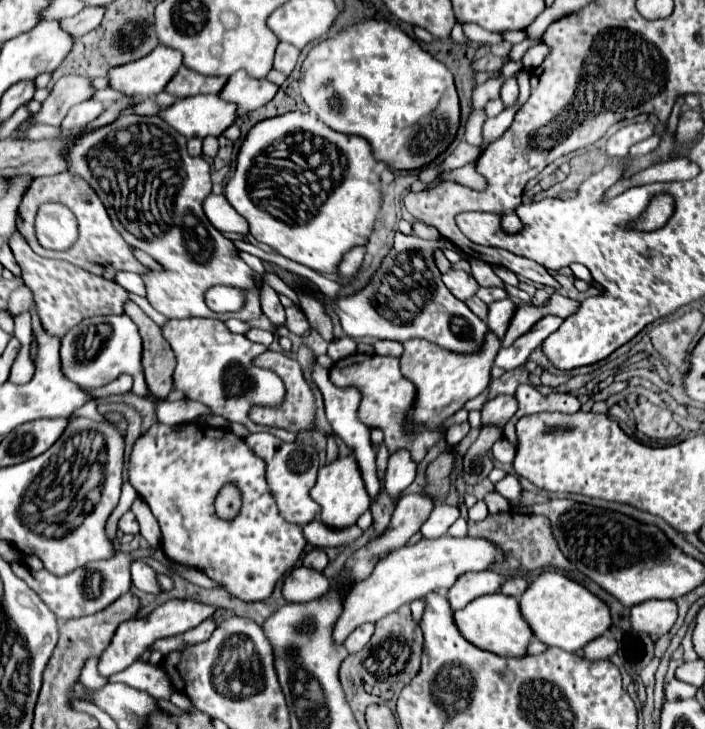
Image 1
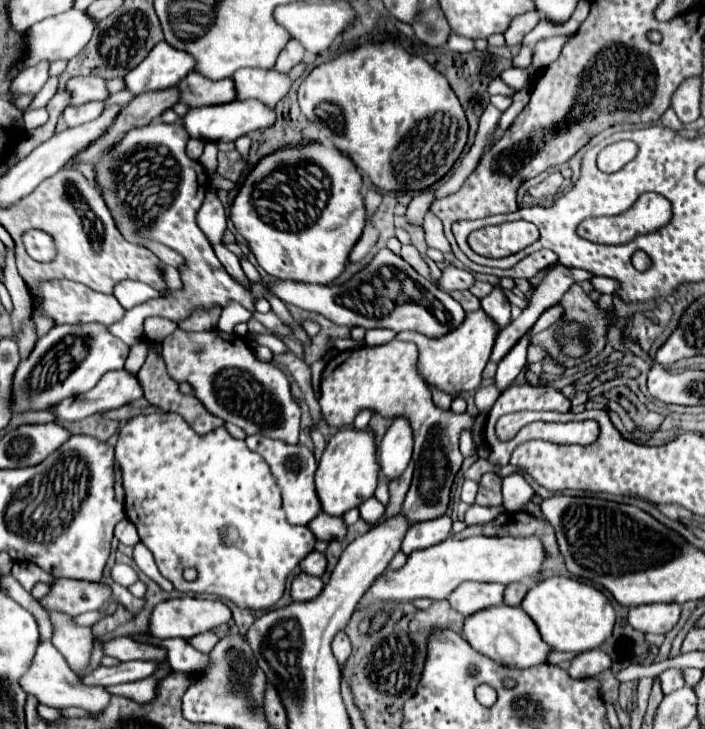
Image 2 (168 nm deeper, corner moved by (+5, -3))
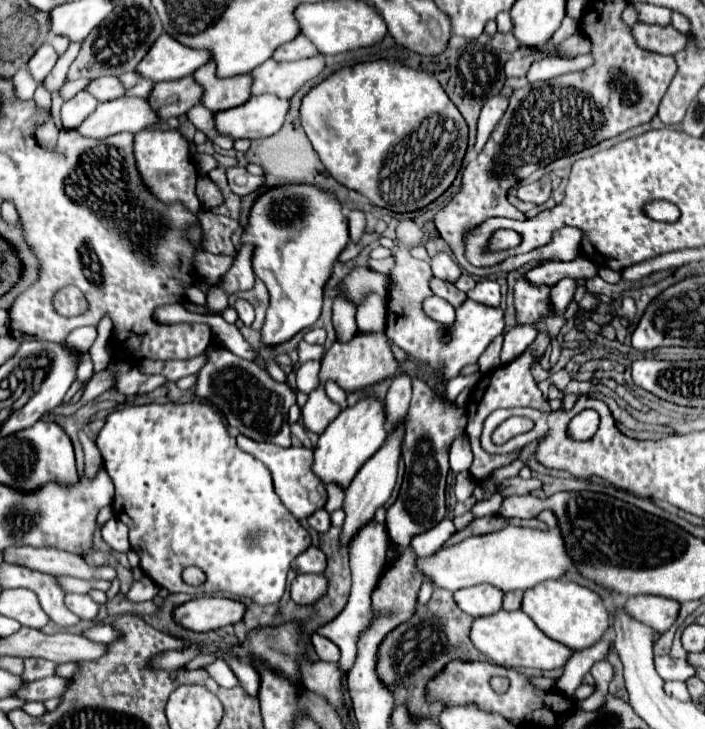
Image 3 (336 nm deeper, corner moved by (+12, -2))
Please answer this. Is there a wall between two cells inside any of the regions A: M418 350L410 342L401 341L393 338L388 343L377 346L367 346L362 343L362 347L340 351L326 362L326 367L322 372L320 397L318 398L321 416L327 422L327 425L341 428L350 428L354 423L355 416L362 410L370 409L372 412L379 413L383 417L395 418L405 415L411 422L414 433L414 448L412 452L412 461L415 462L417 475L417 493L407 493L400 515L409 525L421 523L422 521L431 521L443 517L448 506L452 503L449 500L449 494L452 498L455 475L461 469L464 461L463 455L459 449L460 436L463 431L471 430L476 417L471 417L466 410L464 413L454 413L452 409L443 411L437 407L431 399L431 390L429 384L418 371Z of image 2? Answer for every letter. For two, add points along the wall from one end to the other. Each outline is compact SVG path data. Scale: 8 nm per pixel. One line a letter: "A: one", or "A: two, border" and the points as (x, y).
A: one

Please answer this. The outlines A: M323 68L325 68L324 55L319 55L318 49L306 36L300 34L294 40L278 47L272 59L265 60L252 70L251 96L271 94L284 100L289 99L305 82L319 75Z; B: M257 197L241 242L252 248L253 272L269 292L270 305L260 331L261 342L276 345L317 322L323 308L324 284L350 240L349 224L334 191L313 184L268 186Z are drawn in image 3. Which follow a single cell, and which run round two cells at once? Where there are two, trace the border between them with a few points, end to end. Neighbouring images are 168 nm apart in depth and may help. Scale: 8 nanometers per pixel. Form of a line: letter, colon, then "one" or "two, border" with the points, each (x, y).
A: two, border (318, 55), (311, 55), (294, 61), (277, 61), (272, 59)
B: one

